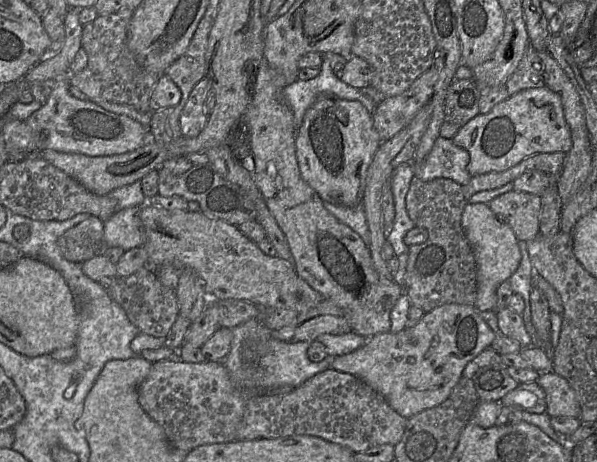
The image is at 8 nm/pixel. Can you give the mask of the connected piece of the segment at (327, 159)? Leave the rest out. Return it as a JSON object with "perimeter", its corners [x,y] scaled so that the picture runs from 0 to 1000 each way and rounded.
{"perimeter":[[[534,206],[496,288],[504,381],[541,437],[581,448],[606,442],[615,370],[638,310],[623,247],[601,219]]]}

